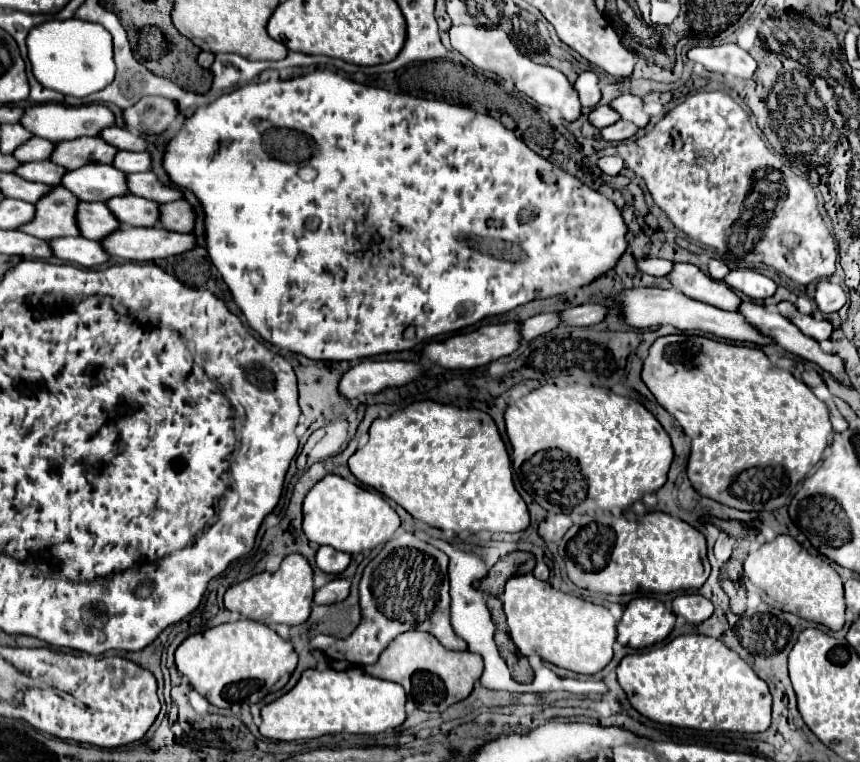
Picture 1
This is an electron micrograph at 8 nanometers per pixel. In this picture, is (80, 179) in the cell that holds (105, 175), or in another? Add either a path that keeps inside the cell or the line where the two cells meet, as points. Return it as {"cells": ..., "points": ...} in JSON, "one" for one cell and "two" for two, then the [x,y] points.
{"cells":"one","points":[[100,184]]}

